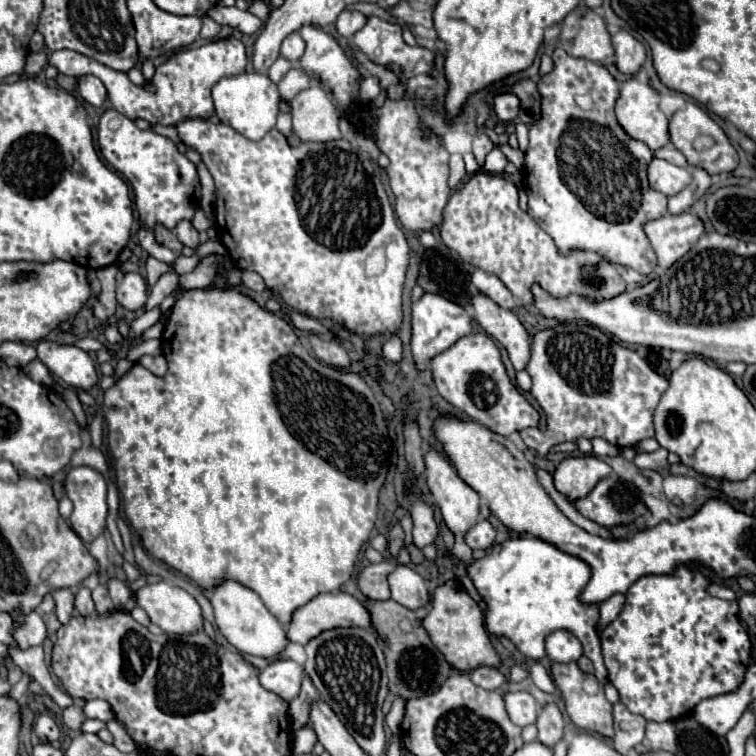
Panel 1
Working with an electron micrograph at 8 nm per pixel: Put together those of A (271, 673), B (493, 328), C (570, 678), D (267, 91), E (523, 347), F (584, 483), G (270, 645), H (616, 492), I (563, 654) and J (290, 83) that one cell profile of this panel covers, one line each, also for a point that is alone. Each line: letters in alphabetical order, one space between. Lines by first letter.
A
B E
C
D
F
G
H
I
J

